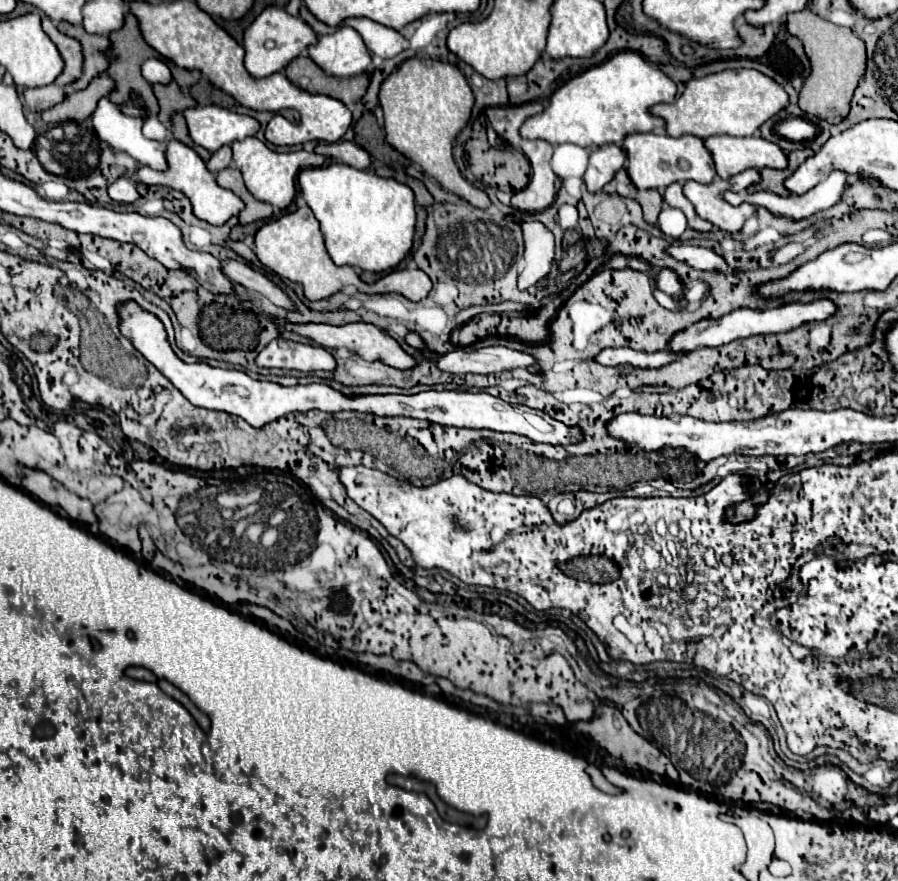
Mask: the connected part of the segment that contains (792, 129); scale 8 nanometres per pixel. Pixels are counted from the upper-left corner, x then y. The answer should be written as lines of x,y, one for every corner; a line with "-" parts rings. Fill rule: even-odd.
788,118
782,124
778,124
778,134
786,140
804,142
812,140
816,136
816,124
804,120
804,118

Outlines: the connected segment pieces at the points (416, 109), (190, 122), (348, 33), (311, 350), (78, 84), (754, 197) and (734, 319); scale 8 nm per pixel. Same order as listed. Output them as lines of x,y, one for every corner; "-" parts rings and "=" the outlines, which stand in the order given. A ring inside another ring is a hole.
408,58
398,70
394,70
380,86
380,106
384,112
386,142
402,152
412,162
420,164
428,176
432,176
444,190
458,194
472,206
480,208
480,198
488,198
486,192
468,184
452,158
452,140
470,120
474,94
464,74
442,60
434,58
=
214,104
186,108
182,114
194,144
204,146
208,152
216,152
224,144
254,136
260,128
258,120
252,116
236,114
=
350,26
338,28
334,34
318,38
318,44
308,46
308,56
330,76
350,78
364,74
372,60
360,34
=
282,338
272,340
264,350
260,350
256,364
260,368
288,368
288,370
292,368
302,372
316,372
316,370
332,372
336,368
336,360
326,348
=
60,22
58,30
66,36
76,38
82,44
82,54
84,54
84,64
82,64
82,74
78,80
70,84
72,90
82,90
88,86
88,82
104,72
108,68
108,58
104,56
104,50
110,46
108,36
98,36
98,34
88,34
82,26
72,26
68,22
=
832,172
828,178
824,178
820,184
816,184
812,190
808,190
806,194
790,194
790,196
778,196
772,192
756,192
756,194
748,194
748,192
726,192
726,200
730,204
754,204
754,206
764,206
774,214
780,216
788,216
794,220
812,216
824,208
834,206
840,200
842,190
846,188
846,174
844,172
=
816,300
812,304
786,304
782,308
774,308
774,310
764,310
764,312
756,312
750,308
740,308
734,310
726,316
722,316
720,320
698,320
692,326
676,332
670,340
666,350
668,352
692,352
698,348
714,348
714,346
722,346
728,344
736,338
746,338
746,336
756,336
756,334
774,334
774,332
786,332
792,328
798,328
804,322
812,322
812,320
826,320
828,316
834,314
834,304
830,300

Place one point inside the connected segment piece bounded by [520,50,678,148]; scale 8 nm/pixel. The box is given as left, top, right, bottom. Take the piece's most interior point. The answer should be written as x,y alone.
602,105

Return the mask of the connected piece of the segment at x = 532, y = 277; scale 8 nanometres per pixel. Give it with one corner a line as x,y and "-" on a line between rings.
508,215
507,219
518,223
524,236
526,266
518,276
518,288
526,290
550,274
554,262
554,234
536,220
521,221
516,215

